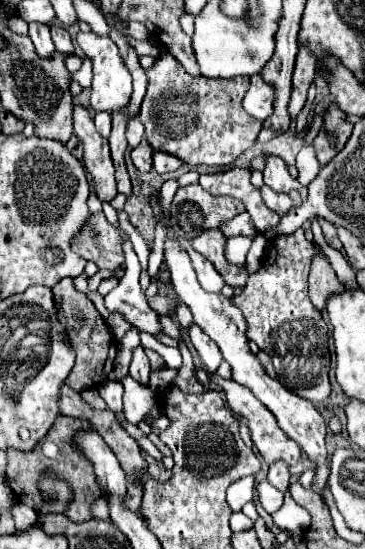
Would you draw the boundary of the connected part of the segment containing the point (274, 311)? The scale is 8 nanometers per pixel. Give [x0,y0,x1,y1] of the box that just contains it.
[231,229,331,401]

